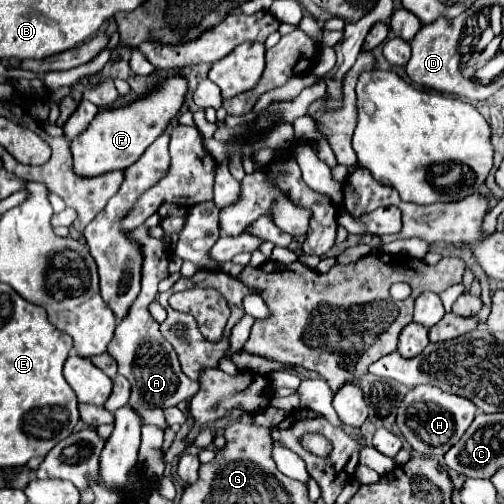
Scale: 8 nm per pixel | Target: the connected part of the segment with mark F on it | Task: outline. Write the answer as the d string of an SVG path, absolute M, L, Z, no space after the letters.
M183 75L165 77L157 81L147 95L135 99L125 107L99 109L89 127L71 141L75 173L81 177L95 177L115 169L125 171L145 153L145 149L165 131L169 121L179 113L187 89L189 85Z

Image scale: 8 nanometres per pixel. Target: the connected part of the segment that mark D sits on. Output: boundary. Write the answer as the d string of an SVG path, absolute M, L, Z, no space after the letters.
M469 8L457 19L437 19L429 25L423 25L421 31L413 37L411 47L413 47L413 55L409 59L409 63L405 65L405 71L409 75L409 79L423 87L423 89L431 89L437 93L447 93L447 95L457 95L457 97L465 97L465 99L473 99L473 101L483 101L487 99L487 95L491 91L485 91L487 85L481 85L477 81L471 81L467 77L463 77L461 73L461 53L459 53L459 41L461 41L461 33L465 27L466 20L471 16L473 8Z

